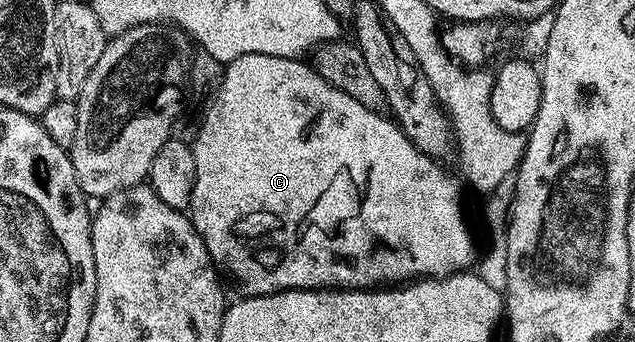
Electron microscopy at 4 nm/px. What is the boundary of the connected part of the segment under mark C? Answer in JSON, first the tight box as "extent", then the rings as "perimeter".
{"extent":[188,53,476,297],"perimeter":[[[249,53],[248,55],[240,55],[240,59],[229,62],[225,66],[222,81],[218,85],[217,91],[209,98],[210,106],[206,109],[206,114],[202,117],[202,126],[197,126],[192,148],[194,158],[196,159],[196,179],[192,187],[192,199],[188,216],[191,223],[196,227],[196,231],[200,235],[200,239],[204,239],[204,247],[208,247],[208,255],[214,261],[215,266],[227,269],[236,280],[242,284],[242,293],[248,297],[259,297],[260,295],[268,295],[269,293],[282,293],[285,289],[364,289],[371,287],[382,287],[387,283],[397,282],[399,279],[414,279],[421,275],[423,278],[428,277],[449,277],[452,273],[461,273],[469,270],[476,261],[476,249],[474,253],[474,237],[470,234],[470,225],[466,222],[466,213],[462,210],[462,193],[458,190],[458,185],[454,182],[454,177],[450,173],[445,173],[441,169],[437,160],[429,157],[427,153],[421,153],[406,138],[404,131],[398,128],[397,124],[389,116],[383,115],[377,109],[369,109],[364,107],[364,103],[356,103],[356,99],[352,99],[352,95],[344,95],[344,91],[340,91],[336,87],[332,87],[332,83],[328,83],[316,72],[313,64],[307,63],[305,60],[295,59],[292,57],[277,57],[276,55],[260,55],[259,53]]]}

